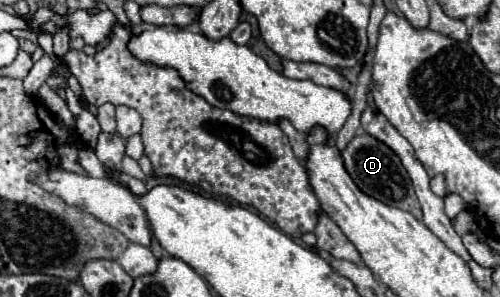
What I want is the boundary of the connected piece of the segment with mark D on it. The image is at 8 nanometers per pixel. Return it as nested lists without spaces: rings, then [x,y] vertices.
[[[356,135],[348,147],[344,149],[342,153],[342,159],[344,159],[344,167],[346,171],[350,173],[350,177],[354,179],[354,183],[358,185],[358,189],[386,205],[392,205],[392,207],[398,207],[402,211],[408,211],[412,213],[418,221],[422,219],[422,209],[420,209],[420,203],[414,195],[414,187],[412,187],[412,181],[410,181],[410,175],[408,171],[402,167],[398,155],[384,143],[380,143],[378,139],[374,139],[372,135]]]

